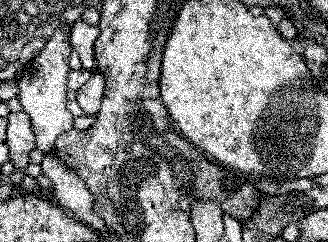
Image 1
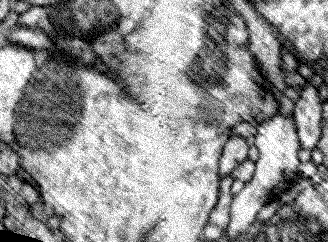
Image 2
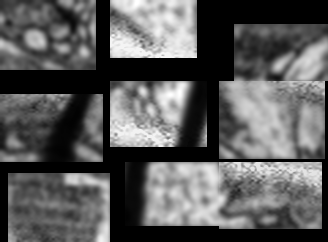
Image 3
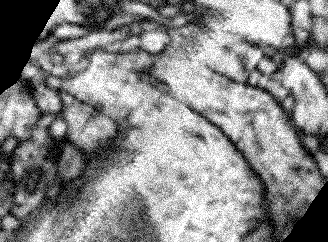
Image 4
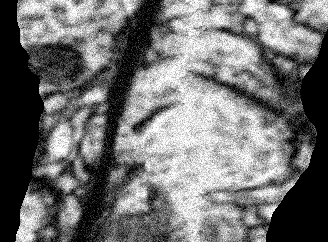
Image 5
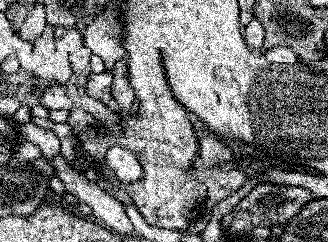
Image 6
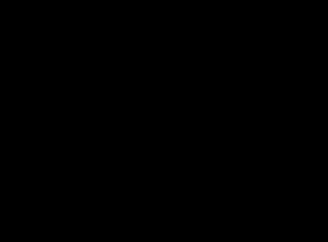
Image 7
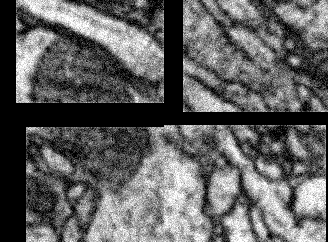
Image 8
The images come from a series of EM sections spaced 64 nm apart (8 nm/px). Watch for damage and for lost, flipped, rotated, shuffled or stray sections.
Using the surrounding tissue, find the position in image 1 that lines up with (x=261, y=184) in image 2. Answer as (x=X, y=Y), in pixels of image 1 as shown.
(x=52, y=69)

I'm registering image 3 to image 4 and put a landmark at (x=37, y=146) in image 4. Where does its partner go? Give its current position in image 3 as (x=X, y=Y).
(x=244, y=200)

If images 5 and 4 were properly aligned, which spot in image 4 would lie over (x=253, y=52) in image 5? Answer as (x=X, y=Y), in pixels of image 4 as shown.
(x=281, y=128)

